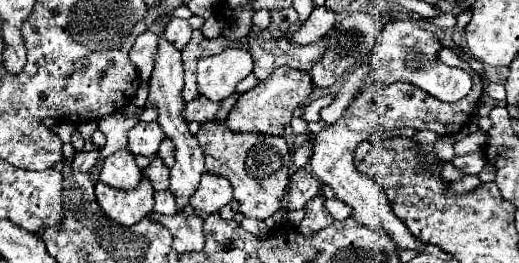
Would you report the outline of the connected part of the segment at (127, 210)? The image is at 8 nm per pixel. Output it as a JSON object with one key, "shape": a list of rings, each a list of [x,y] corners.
{"shape":[[[147,178],[133,190],[109,188],[103,182],[95,184],[97,204],[103,214],[121,226],[133,226],[153,210],[153,186]]]}

